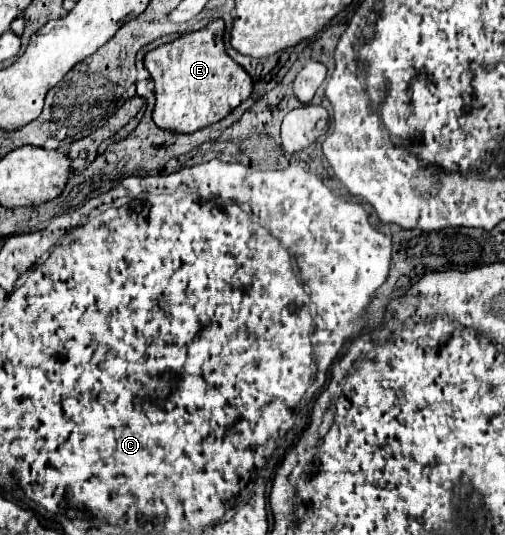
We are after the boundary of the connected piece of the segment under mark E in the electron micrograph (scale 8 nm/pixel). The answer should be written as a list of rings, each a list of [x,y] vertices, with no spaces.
[[[215,19],[205,29],[187,33],[187,35],[175,39],[173,43],[161,45],[159,49],[149,51],[145,55],[145,67],[151,73],[151,79],[155,81],[155,95],[157,95],[153,121],[161,129],[175,131],[175,133],[193,133],[197,129],[203,129],[207,125],[221,121],[251,95],[253,79],[245,73],[245,69],[239,63],[235,63],[227,55],[225,45],[223,45],[223,35],[225,35],[225,21]]]

